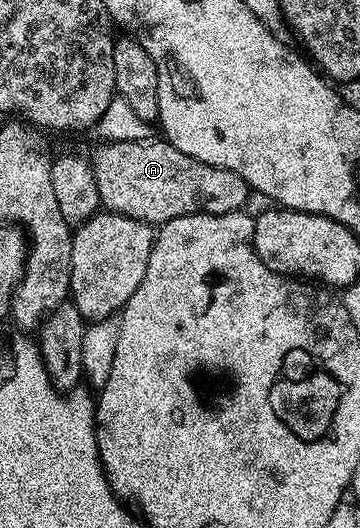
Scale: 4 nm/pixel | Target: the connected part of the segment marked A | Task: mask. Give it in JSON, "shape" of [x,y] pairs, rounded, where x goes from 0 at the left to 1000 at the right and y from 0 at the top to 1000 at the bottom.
{"shape":[[[417,259],[386,267],[300,267],[278,273],[253,292],[253,337],[275,358],[281,390],[294,400],[314,400],[322,407],[350,407],[417,426],[444,426],[475,419],[486,411],[511,407],[553,407],[578,403],[642,403],[672,398],[697,371],[697,356],[664,328],[642,328],[628,316],[589,316],[564,305],[542,305],[542,297],[519,297],[519,290],[497,290],[486,275],[475,275],[456,261]]]}

